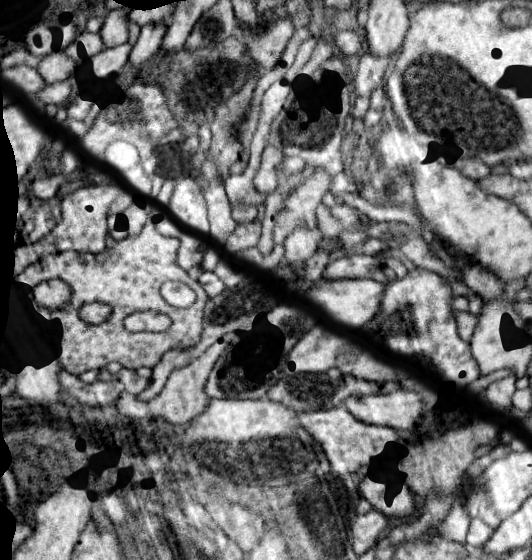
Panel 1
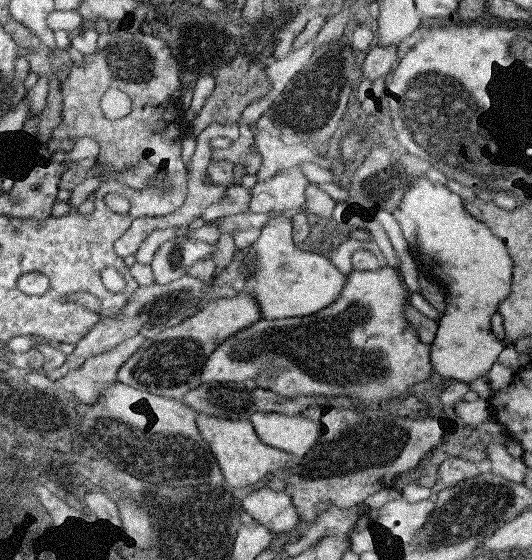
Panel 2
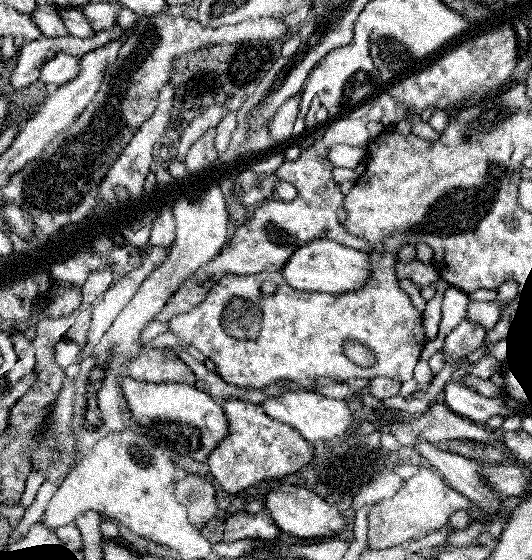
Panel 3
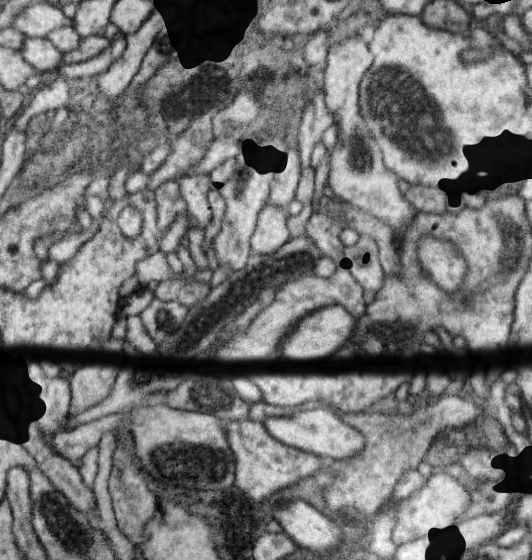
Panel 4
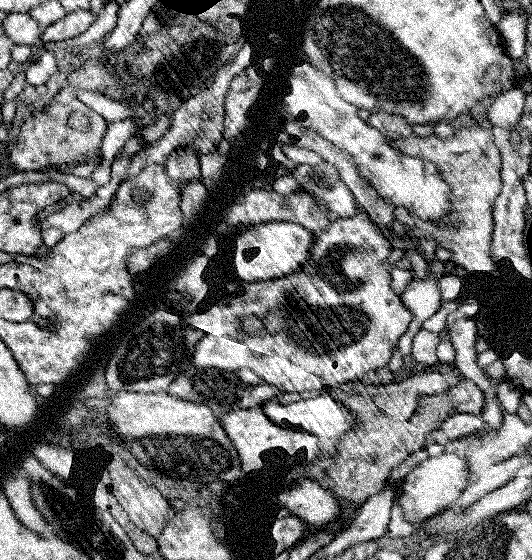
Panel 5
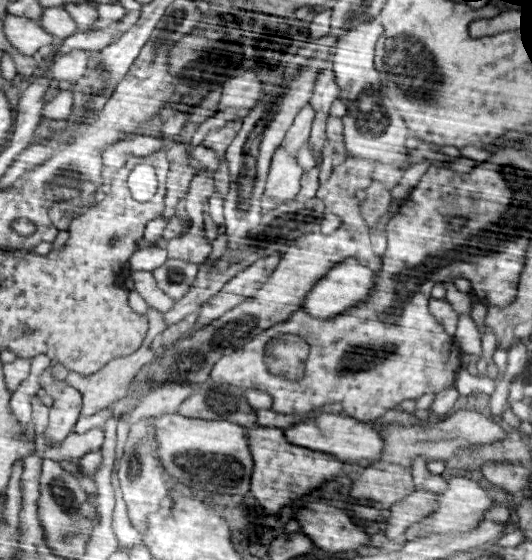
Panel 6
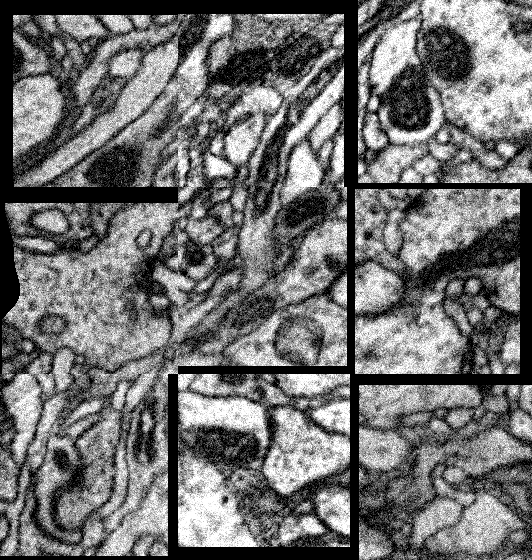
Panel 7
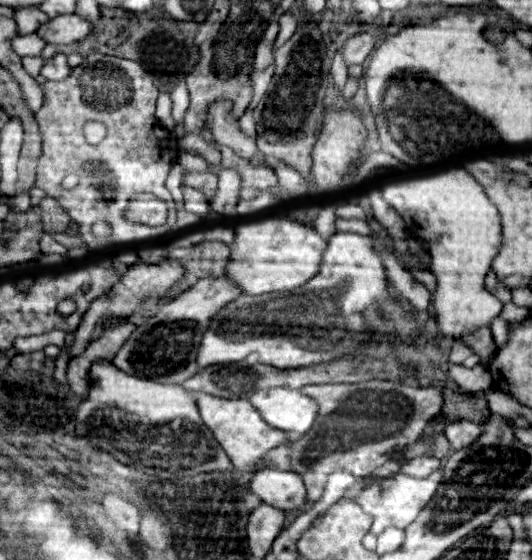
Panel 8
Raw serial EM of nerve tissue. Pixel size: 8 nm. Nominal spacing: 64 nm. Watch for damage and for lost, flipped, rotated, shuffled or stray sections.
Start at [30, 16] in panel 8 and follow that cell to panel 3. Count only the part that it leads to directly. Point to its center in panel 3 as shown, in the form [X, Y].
[46, 17]

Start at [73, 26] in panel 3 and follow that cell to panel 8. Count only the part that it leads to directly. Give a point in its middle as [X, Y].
[60, 2]

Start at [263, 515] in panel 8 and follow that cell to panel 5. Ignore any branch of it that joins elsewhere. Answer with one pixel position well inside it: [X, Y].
[282, 533]

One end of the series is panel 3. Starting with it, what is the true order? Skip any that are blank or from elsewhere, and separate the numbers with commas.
3, 7, 6, 4, 5, 1, 2, 8

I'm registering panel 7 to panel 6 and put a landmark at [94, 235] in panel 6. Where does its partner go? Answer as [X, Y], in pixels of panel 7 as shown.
[123, 233]

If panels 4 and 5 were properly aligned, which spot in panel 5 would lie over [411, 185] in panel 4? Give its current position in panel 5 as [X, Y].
[373, 111]

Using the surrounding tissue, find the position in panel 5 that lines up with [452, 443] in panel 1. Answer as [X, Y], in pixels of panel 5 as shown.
[367, 447]

